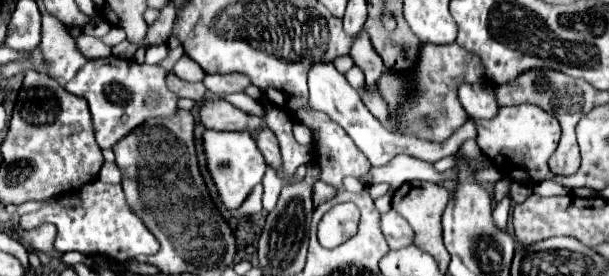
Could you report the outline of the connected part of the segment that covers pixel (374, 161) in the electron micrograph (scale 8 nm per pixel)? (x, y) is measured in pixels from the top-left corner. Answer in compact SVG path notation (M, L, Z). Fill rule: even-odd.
M314 62L310 66L310 70L308 70L308 86L310 86L308 108L310 110L320 110L320 112L328 114L334 122L338 122L346 130L346 134L354 140L354 144L366 154L366 158L370 160L372 166L386 164L388 160L392 160L396 154L401 152L416 156L416 158L422 158L426 162L438 162L440 158L458 152L460 146L466 140L476 140L476 134L478 134L476 132L476 124L474 124L472 118L444 142L432 142L408 135L392 134L370 114L370 110L364 106L360 94L348 84L344 74L340 74L334 68L334 64L330 64L330 62Z

